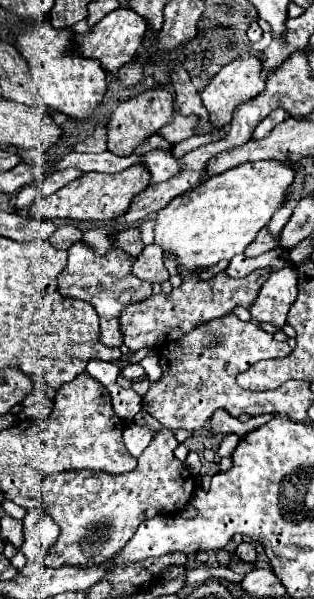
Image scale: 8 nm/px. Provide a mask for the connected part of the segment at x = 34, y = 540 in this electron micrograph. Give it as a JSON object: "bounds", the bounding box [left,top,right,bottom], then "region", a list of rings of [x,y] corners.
{"bounds":[19,510,59,576],"region":[[[27,510],[23,518],[23,534],[25,542],[21,546],[21,552],[27,556],[29,562],[19,574],[33,576],[43,568],[43,558],[47,554],[47,548],[55,544],[59,536],[59,526],[41,510]]]}

